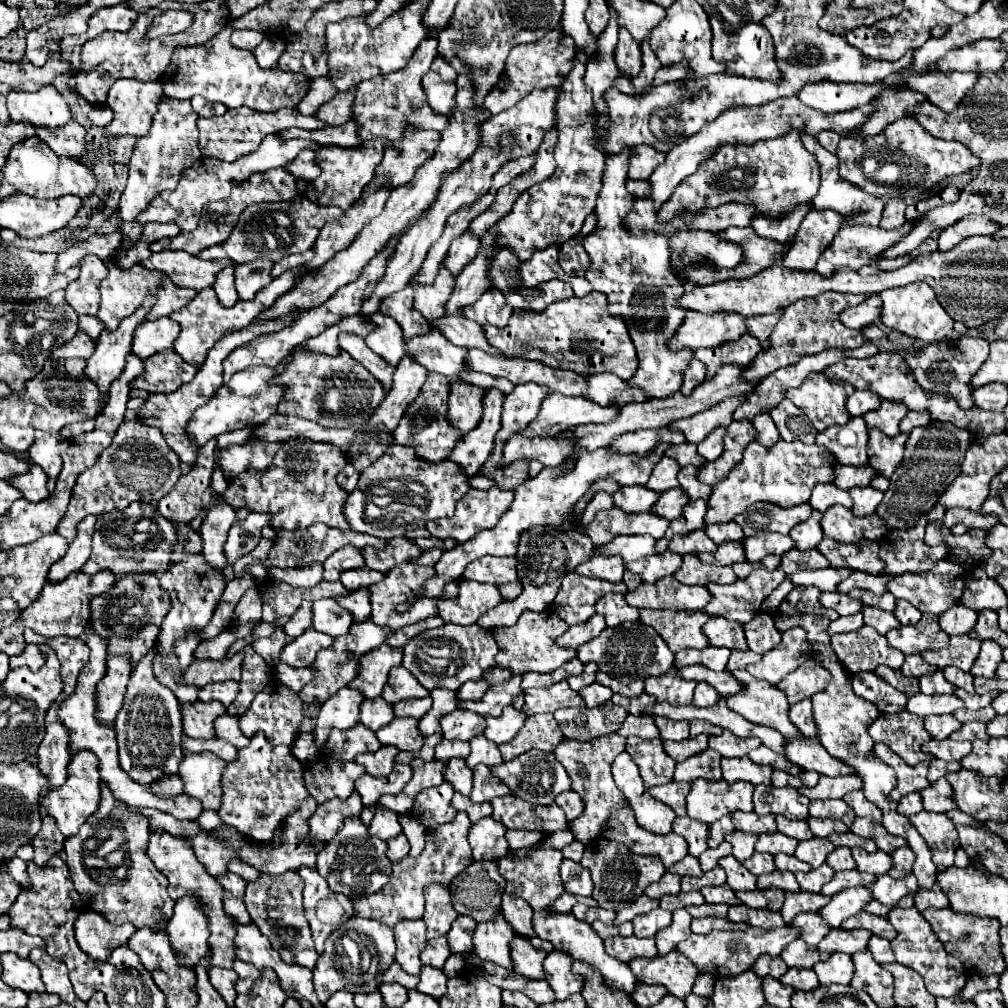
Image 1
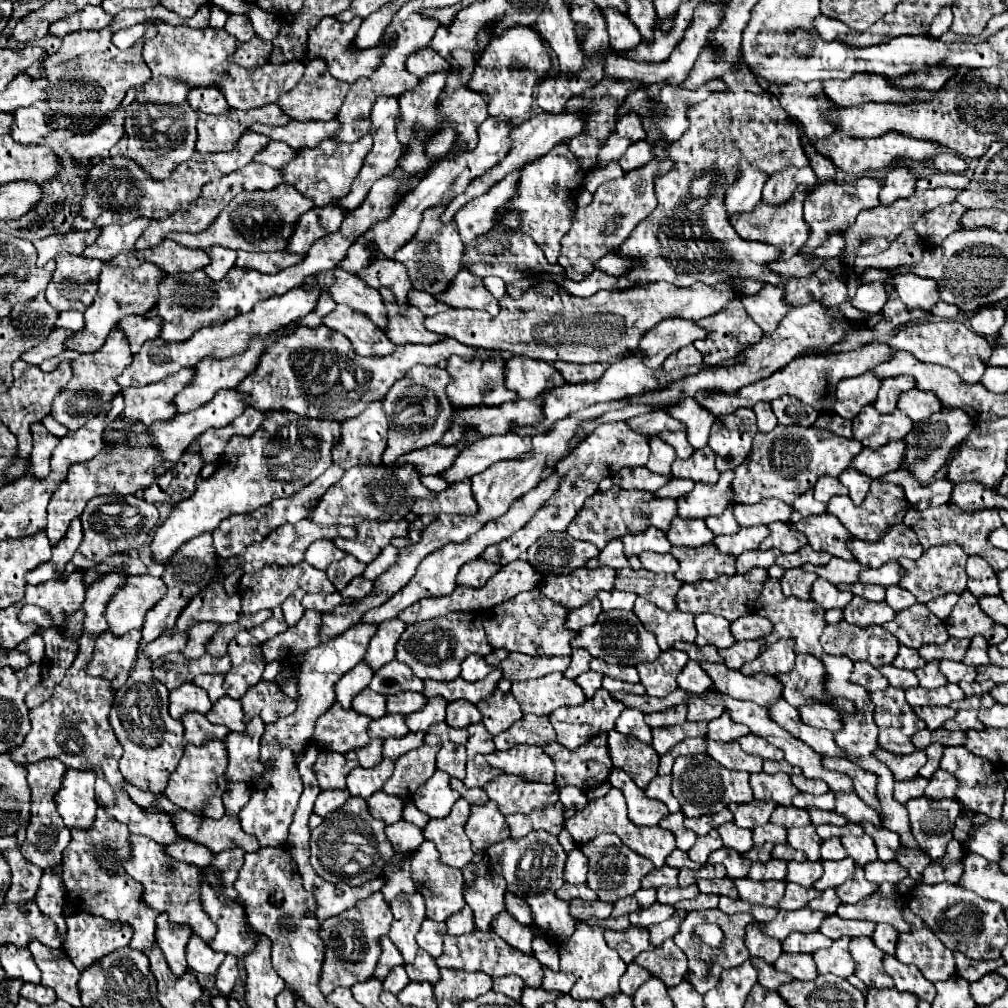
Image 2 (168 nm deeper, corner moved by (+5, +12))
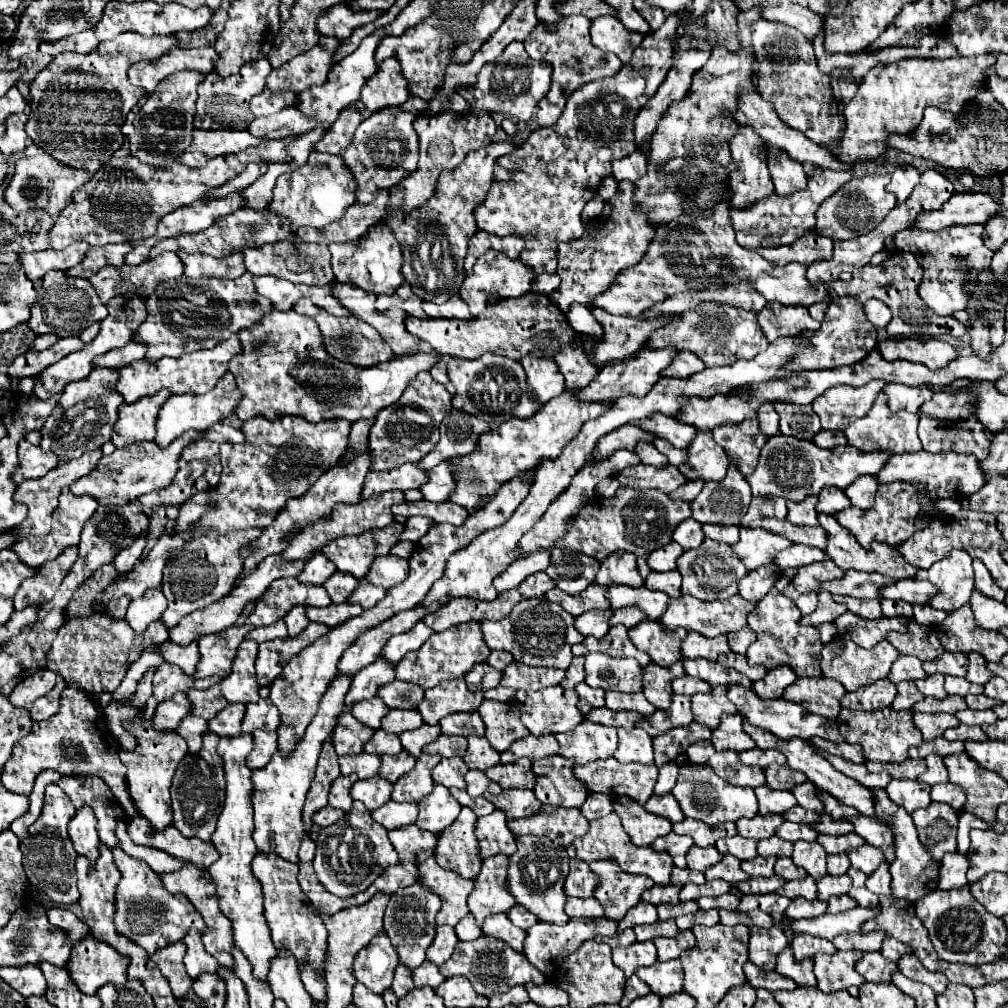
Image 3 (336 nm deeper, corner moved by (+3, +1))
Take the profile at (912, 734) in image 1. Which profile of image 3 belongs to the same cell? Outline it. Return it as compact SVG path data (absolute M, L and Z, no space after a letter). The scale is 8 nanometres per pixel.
M890 706L880 708L880 710L872 710L872 712L842 708L836 722L838 722L838 730L846 742L862 746L866 760L904 762L904 760L908 760L908 748L920 746L924 742L920 730L912 722L910 710L894 710Z

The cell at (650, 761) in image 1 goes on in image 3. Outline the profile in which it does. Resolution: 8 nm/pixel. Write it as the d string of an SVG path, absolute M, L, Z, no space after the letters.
M616 758L588 762L584 766L576 766L576 778L588 782L590 792L602 792L608 796L626 794L640 804L654 792L654 784L658 778L656 764L640 764L640 762L618 762Z

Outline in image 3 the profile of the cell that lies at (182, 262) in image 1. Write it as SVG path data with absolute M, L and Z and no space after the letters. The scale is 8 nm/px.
M164 252L156 258L144 260L138 266L106 266L96 276L90 278L100 300L106 304L110 296L124 292L138 292L144 296L152 296L154 288L170 278L182 276L184 264L176 252Z

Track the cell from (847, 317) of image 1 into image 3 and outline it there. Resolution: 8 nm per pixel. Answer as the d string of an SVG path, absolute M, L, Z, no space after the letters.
M870 298L864 302L864 312L868 316L868 320L876 326L876 328L886 328L888 322L890 322L890 310L884 302L876 300L876 298Z

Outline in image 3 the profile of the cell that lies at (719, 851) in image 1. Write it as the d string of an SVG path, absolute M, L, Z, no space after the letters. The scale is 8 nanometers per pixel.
M692 846L686 854L688 868L696 870L696 872L706 872L710 866L720 862L720 858L722 858L722 854L716 850L716 846L706 846L706 848Z

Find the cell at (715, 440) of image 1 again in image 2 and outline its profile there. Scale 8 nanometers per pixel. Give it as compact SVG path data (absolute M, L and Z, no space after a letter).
M684 399L682 403L678 403L678 407L674 407L674 411L668 411L668 413L674 419L684 423L688 443L694 449L700 449L708 443L708 435L710 435L712 423L714 423L714 415L710 415L710 411L700 407L696 403L696 399Z

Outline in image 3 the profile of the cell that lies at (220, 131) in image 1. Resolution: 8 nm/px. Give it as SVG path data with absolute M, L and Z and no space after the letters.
M194 130L192 144L182 152L180 162L186 166L204 166L214 156L236 154L248 146L258 146L264 138L252 136L248 130Z

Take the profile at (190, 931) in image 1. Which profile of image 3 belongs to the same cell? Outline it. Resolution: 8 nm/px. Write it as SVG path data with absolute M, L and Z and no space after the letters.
M176 942L176 944L170 944L166 948L158 948L154 952L154 956L148 958L148 966L158 968L168 978L172 994L176 998L182 998L190 990L190 986L194 982L186 974L186 968L184 968L184 962L182 962L184 954L186 954L184 942Z

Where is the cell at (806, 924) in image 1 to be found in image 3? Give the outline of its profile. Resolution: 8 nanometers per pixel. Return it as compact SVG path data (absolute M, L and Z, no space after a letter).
M836 896L828 900L828 912L838 914L838 912L846 912L850 908L856 908L856 900L850 896Z

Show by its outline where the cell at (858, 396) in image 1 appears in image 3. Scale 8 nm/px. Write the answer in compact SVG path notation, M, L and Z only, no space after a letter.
M872 380L860 388L854 386L834 386L824 392L812 404L814 412L822 420L824 430L846 430L858 418L864 418L872 408L878 392L886 382Z

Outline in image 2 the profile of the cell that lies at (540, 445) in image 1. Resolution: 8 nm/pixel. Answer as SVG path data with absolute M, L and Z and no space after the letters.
M514 433L480 439L478 443L470 443L470 447L458 455L454 467L450 467L450 471L444 471L440 477L448 485L458 483L462 479L470 479L476 473L482 473L496 461L516 459L518 455L530 451L530 447L530 437L520 437Z

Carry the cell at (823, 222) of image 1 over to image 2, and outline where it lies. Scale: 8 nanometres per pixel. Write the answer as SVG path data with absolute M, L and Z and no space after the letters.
M860 177L854 181L842 181L842 183L840 181L824 183L822 187L818 187L814 193L810 193L806 197L804 217L806 217L806 221L816 221L814 217L830 217L830 219L834 219L834 223L838 223L840 229L848 229L860 211L880 205L880 201L878 201L880 187L882 187L882 181L874 179L874 177Z

